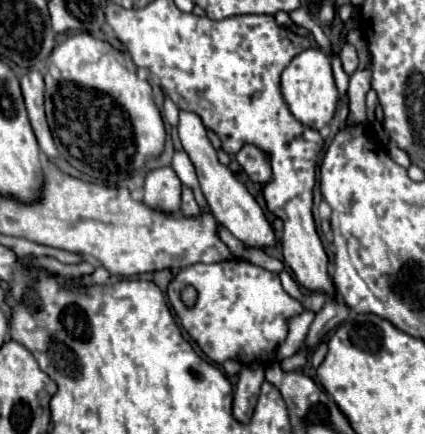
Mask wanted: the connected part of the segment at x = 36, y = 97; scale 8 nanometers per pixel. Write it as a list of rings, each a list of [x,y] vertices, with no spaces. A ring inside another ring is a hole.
[[[34,68],[28,70],[20,78],[20,84],[22,84],[22,94],[24,94],[24,100],[26,100],[26,108],[28,108],[28,118],[30,118],[30,124],[34,128],[34,134],[38,138],[38,144],[40,144],[42,152],[48,158],[54,158],[54,156],[58,156],[58,152],[56,152],[50,128],[48,128],[46,118],[44,118],[44,80],[42,80],[42,72],[34,70]]]

